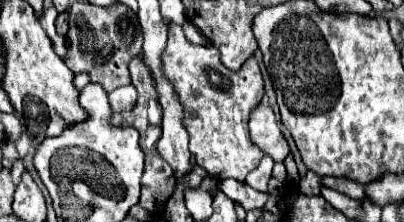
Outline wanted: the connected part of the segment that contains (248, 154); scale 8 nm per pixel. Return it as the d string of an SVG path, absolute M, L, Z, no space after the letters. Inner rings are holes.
M169 23L169 41L163 63L163 71L169 75L167 79L171 79L181 105L185 107L185 129L191 137L189 151L195 155L197 165L219 181L227 177L245 181L265 155L249 139L247 131L249 113L263 99L263 77L257 59L249 57L239 71L229 71L213 45L195 45L187 41L179 25Z

